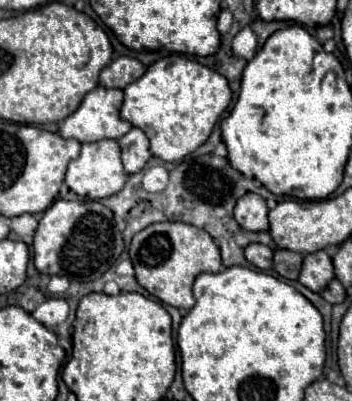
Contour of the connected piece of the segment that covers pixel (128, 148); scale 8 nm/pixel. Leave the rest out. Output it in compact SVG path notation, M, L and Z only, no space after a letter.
M132 127L124 137L118 139L118 145L122 149L122 165L124 165L124 171L128 175L142 171L144 165L146 165L146 161L150 159L148 137L140 129Z

